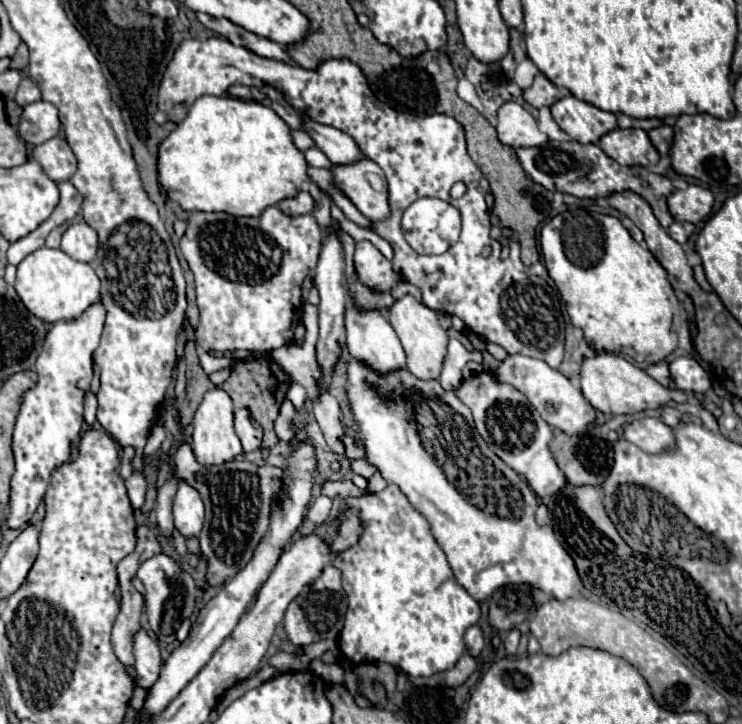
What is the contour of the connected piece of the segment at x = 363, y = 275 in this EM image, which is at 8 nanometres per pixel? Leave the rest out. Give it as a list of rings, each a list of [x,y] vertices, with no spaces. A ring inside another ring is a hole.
[[[367,240],[357,242],[355,270],[359,282],[375,290],[391,290],[399,280],[399,276],[391,270],[391,262]]]

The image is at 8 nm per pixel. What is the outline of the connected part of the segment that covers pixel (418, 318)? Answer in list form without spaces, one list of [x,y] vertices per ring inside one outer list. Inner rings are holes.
[[[407,294],[395,300],[395,304],[387,310],[387,318],[403,344],[403,350],[407,354],[407,368],[411,370],[411,374],[415,374],[421,380],[439,378],[443,358],[447,352],[447,332],[439,324],[439,314]]]

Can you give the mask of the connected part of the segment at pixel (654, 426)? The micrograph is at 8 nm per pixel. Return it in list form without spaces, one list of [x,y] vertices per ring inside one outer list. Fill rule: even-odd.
[[[639,418],[623,426],[621,434],[627,442],[639,446],[647,454],[659,454],[673,442],[671,428],[657,418]]]

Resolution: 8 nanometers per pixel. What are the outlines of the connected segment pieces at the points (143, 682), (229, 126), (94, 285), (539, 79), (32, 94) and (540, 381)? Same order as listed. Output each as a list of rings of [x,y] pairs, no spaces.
[[[139,630],[135,640],[133,640],[133,652],[135,652],[135,684],[139,684],[141,688],[151,688],[161,674],[161,654],[159,654],[159,646],[153,642],[153,638],[147,636],[145,630]]]
[[[201,96],[193,102],[193,106],[189,108],[187,116],[183,122],[177,124],[177,128],[159,144],[159,156],[157,156],[157,176],[159,176],[159,184],[161,188],[167,192],[167,196],[175,202],[181,204],[183,210],[201,210],[201,212],[227,212],[233,216],[259,216],[267,206],[277,204],[283,198],[295,196],[303,182],[307,180],[307,162],[305,156],[293,146],[291,142],[291,134],[289,134],[289,126],[267,106],[257,104],[257,102],[245,102],[239,98],[229,98],[229,96]]]
[[[39,248],[31,252],[19,266],[17,266],[17,280],[15,290],[27,310],[35,314],[43,322],[61,322],[61,320],[77,320],[81,314],[95,302],[99,302],[99,288],[101,282],[95,270],[87,262],[77,262],[69,258],[63,250],[53,248]]]
[[[537,74],[535,80],[533,80],[533,84],[531,84],[527,90],[523,90],[523,98],[525,98],[531,106],[535,106],[535,108],[551,106],[551,104],[557,102],[561,96],[563,96],[561,90],[559,90],[553,82],[549,82],[543,74]]]
[[[23,78],[21,84],[19,84],[19,90],[17,90],[17,96],[15,96],[15,102],[23,108],[31,102],[37,102],[41,100],[41,92],[37,88],[37,84],[31,80],[31,78]]]
[[[509,354],[495,370],[495,376],[501,382],[511,384],[521,394],[525,394],[529,398],[529,402],[537,408],[541,418],[547,424],[551,424],[553,428],[563,430],[565,434],[579,434],[579,432],[591,430],[591,426],[595,426],[597,410],[585,402],[581,390],[577,390],[569,378],[565,378],[561,372],[547,366],[545,362],[523,356],[523,354]]]

